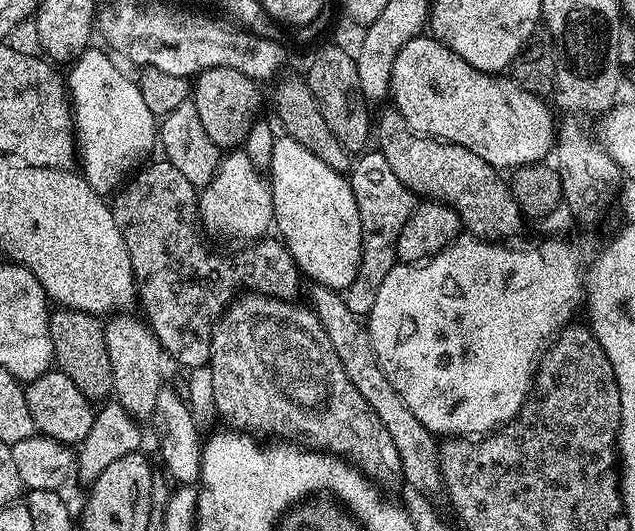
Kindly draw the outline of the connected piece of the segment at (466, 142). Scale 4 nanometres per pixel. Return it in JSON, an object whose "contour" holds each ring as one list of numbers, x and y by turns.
{"contour":[[433,36,409,40,397,52,389,98,415,134,469,148,503,172,542,163,555,144,557,118,540,95,525,92,510,76,486,74,465,64]]}

